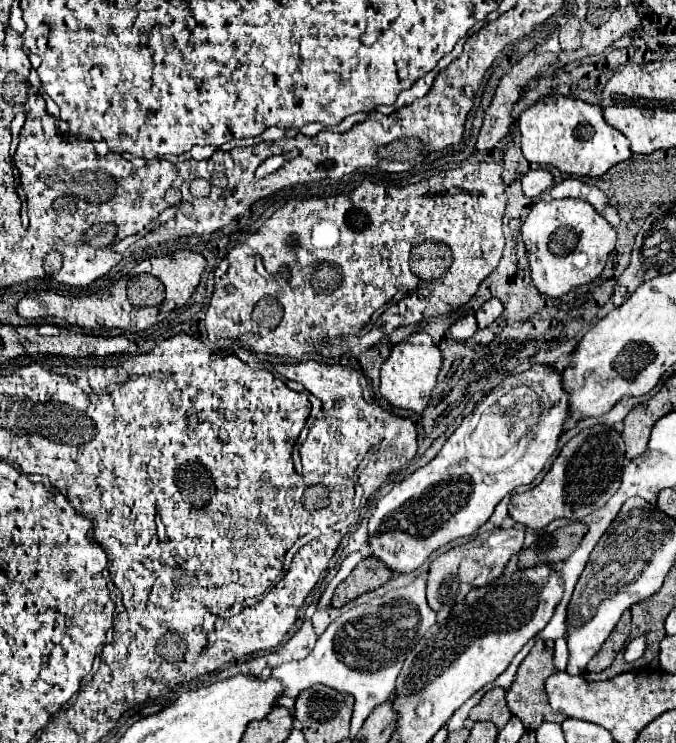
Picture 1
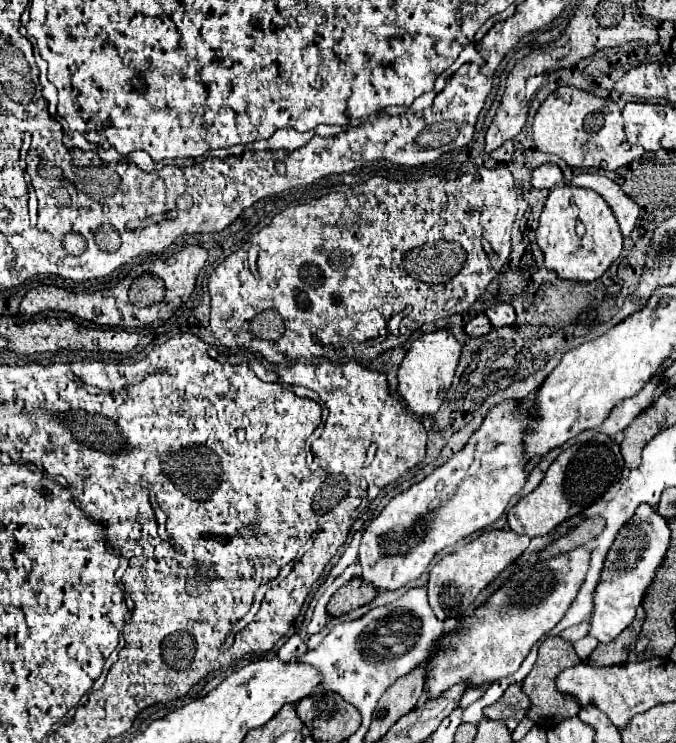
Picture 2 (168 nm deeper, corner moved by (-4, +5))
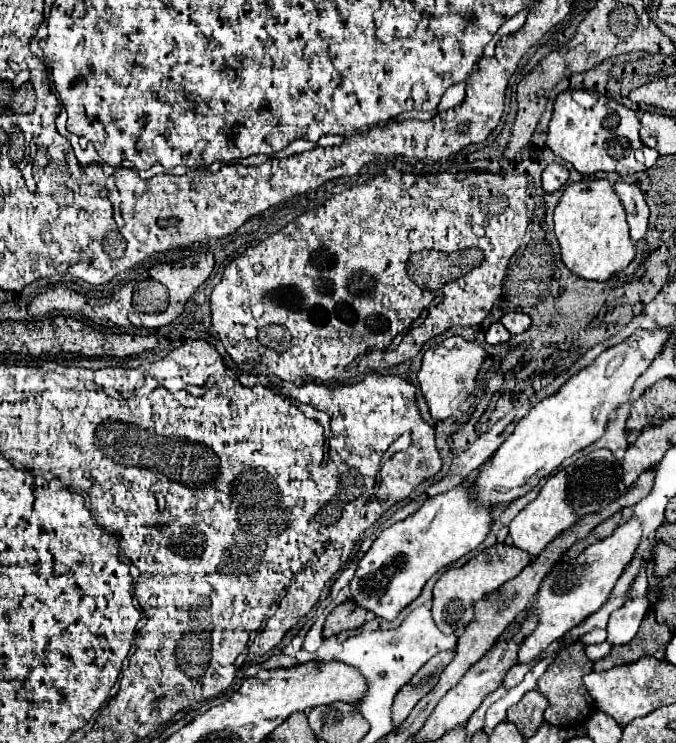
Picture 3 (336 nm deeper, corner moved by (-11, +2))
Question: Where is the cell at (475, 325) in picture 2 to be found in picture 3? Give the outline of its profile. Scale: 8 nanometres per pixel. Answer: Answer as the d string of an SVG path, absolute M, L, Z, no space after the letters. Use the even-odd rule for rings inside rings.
M493 322L485 334L485 340L487 344L503 344L511 338L511 334L507 332L507 328L501 324L501 322Z

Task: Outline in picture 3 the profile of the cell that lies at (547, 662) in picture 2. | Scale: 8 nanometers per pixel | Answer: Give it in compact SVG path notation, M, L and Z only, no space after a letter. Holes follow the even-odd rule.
M575 642L573 646L563 648L553 664L547 668L547 672L539 678L539 692L547 696L549 708L545 710L545 720L551 726L573 726L583 724L589 714L595 710L593 698L587 694L587 688L583 686L583 676L593 670L593 662L585 656L585 644Z

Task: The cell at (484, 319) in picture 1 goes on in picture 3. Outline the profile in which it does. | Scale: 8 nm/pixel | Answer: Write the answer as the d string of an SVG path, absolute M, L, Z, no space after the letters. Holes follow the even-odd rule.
M511 312L511 314L505 314L501 318L501 324L511 332L511 334L521 334L525 330L529 330L531 326L531 318L527 314L521 314L521 312Z

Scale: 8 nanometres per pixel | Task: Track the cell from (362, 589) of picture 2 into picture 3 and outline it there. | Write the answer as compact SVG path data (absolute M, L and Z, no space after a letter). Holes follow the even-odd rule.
M351 600L345 604L339 604L325 620L323 638L331 638L331 636L337 636L339 632L359 628L367 622L367 618L369 618L369 612L351 604Z

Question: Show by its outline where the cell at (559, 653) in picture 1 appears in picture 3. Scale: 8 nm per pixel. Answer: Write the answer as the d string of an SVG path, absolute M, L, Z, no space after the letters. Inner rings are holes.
M601 642L601 644L595 644L595 646L587 646L587 656L589 660L599 660L603 658L607 652L611 652L611 646L607 642Z

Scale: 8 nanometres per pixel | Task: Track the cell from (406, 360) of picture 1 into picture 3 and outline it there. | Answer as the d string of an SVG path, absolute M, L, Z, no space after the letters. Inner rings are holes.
M461 336L447 338L443 344L439 344L435 348L429 348L425 352L423 366L421 366L419 374L417 374L417 380L421 384L423 396L429 402L431 416L435 420L449 418L453 414L453 410L455 410L455 401L457 399L463 400L469 392L473 392L475 378L479 374L479 368L483 364L483 360L485 360L485 350L479 344L467 342Z

